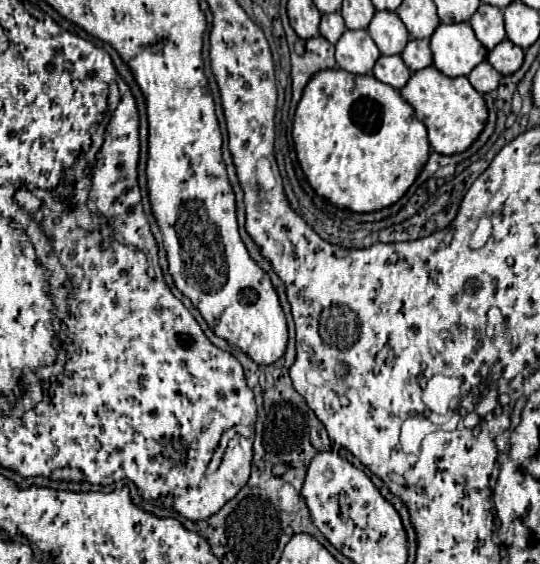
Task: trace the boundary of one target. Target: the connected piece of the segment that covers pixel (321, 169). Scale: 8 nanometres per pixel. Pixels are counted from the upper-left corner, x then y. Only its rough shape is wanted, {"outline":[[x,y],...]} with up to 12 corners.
{"outline":[[320,70],[294,114],[310,186],[334,206],[398,202],[426,126],[372,74]]}

